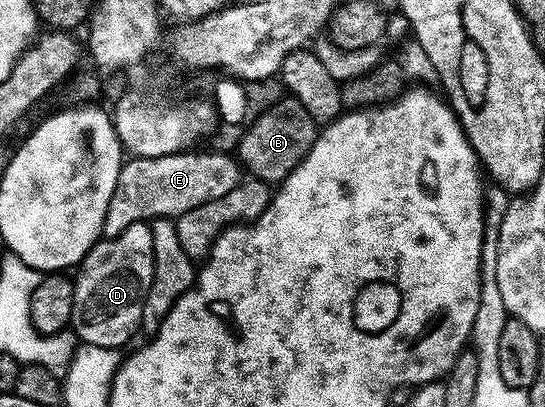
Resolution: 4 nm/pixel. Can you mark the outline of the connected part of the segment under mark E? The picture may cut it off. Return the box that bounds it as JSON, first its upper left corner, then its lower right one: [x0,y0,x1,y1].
[104,149,243,239]

